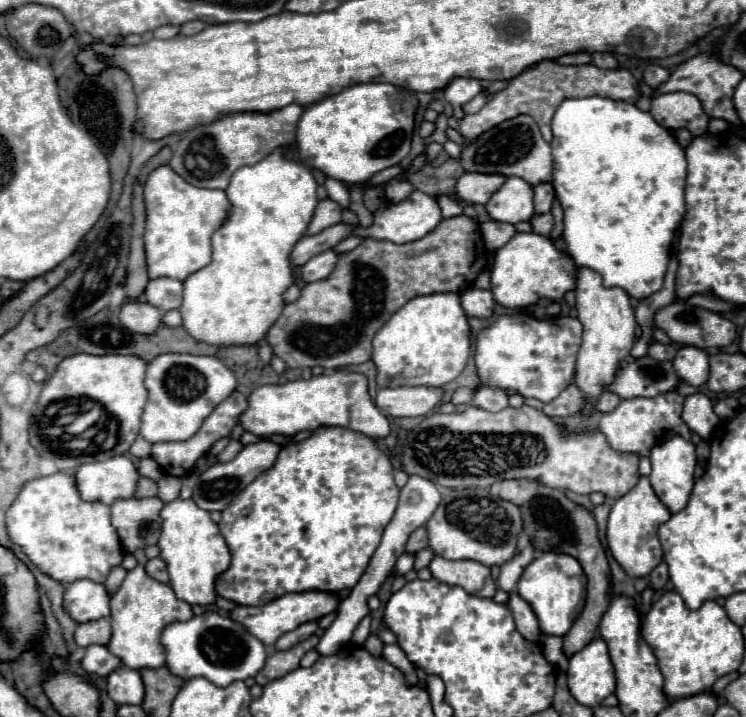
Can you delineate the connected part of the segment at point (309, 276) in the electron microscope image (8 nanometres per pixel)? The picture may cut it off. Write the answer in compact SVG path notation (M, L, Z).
M324 251L316 257L312 257L306 265L302 265L302 277L306 283L310 281L320 281L324 277L328 277L328 273L332 273L332 269L336 267L336 251Z

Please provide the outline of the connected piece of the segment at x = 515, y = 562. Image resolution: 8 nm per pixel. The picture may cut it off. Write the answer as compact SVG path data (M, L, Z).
M526 545L512 561L508 561L508 563L504 563L504 565L500 567L498 587L500 587L502 591L508 591L508 593L514 591L514 587L516 587L522 571L524 571L524 567L534 559L534 553L536 553L536 549L532 549L532 545Z

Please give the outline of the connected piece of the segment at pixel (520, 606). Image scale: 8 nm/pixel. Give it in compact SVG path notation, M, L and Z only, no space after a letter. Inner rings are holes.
M510 593L508 609L512 611L516 629L518 629L526 639L538 641L538 639L540 639L540 627L538 627L536 615L532 613L532 607L530 607L518 593Z

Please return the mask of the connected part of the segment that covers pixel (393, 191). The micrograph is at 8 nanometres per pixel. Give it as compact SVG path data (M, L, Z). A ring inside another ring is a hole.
M392 179L392 181L388 181L386 197L388 197L388 201L398 203L398 201L406 199L412 191L414 191L414 187L408 181L396 181L396 179Z

